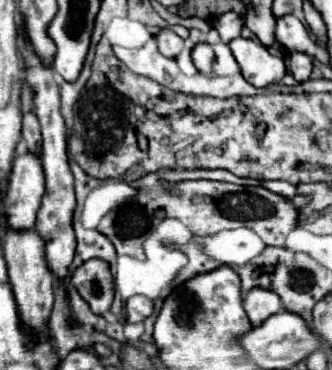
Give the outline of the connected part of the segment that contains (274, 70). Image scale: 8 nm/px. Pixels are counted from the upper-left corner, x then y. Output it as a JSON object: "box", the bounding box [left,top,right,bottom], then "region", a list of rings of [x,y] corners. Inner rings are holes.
{"box":[230,38,286,88],"region":[[[236,38],[230,44],[230,50],[240,64],[242,76],[256,88],[264,88],[268,84],[280,82],[286,74],[284,60],[280,56],[272,56],[268,48],[258,44],[256,40]]]}

